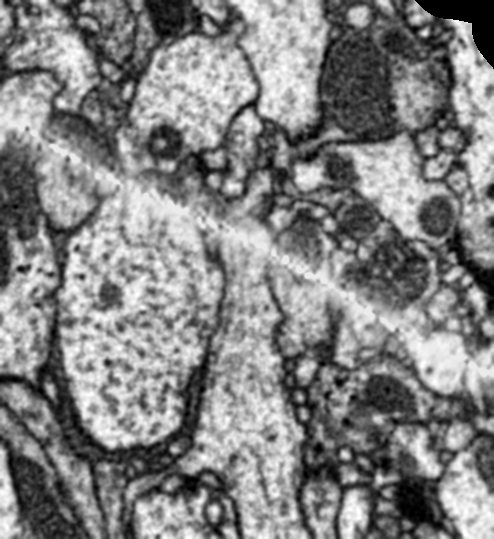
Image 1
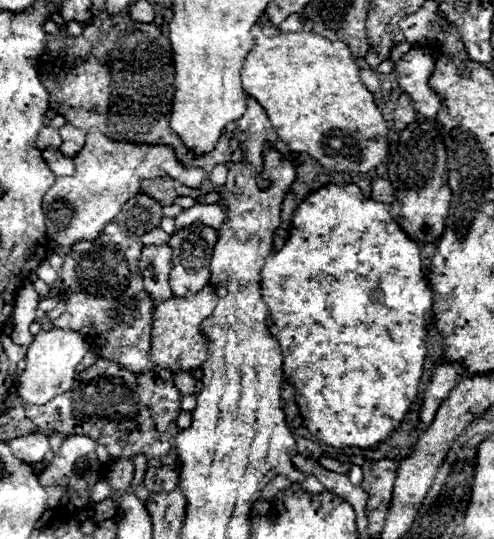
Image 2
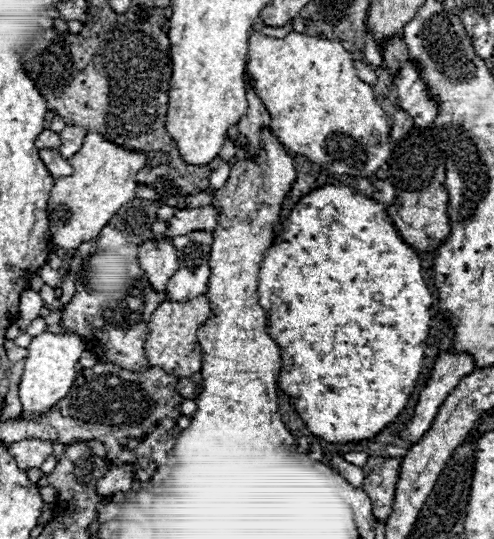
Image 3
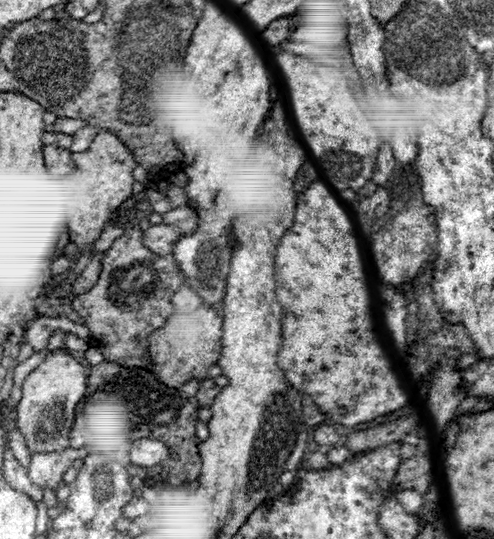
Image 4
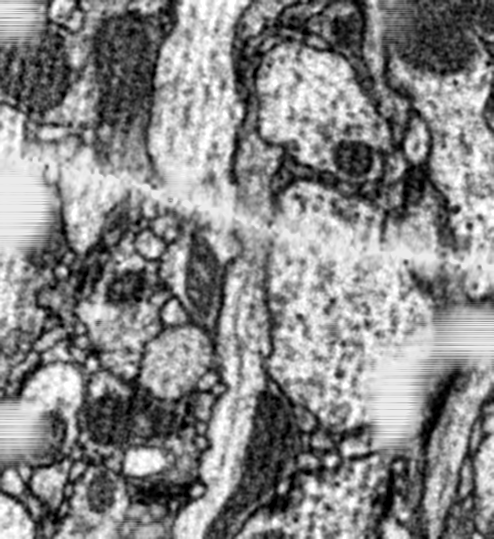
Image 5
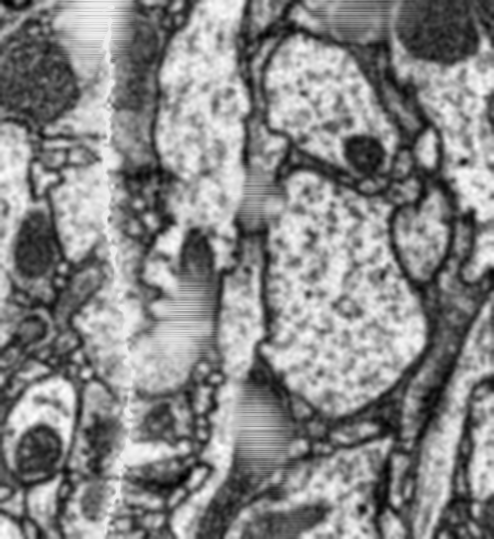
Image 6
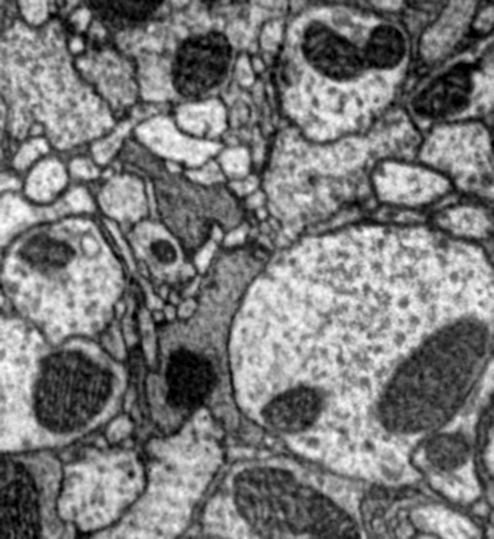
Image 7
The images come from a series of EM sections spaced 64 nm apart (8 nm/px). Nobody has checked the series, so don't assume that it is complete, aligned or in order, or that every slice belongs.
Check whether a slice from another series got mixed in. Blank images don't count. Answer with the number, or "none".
7

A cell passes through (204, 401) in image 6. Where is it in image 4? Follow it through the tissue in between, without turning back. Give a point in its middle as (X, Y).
(208, 393)

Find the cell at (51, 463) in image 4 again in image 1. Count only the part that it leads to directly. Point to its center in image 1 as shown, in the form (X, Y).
(459, 434)

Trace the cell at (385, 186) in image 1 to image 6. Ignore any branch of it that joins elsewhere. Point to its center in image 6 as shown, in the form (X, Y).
(83, 199)

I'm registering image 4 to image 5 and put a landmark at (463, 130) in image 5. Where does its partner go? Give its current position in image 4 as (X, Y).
(455, 138)

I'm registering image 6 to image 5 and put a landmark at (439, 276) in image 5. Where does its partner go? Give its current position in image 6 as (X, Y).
(431, 270)

